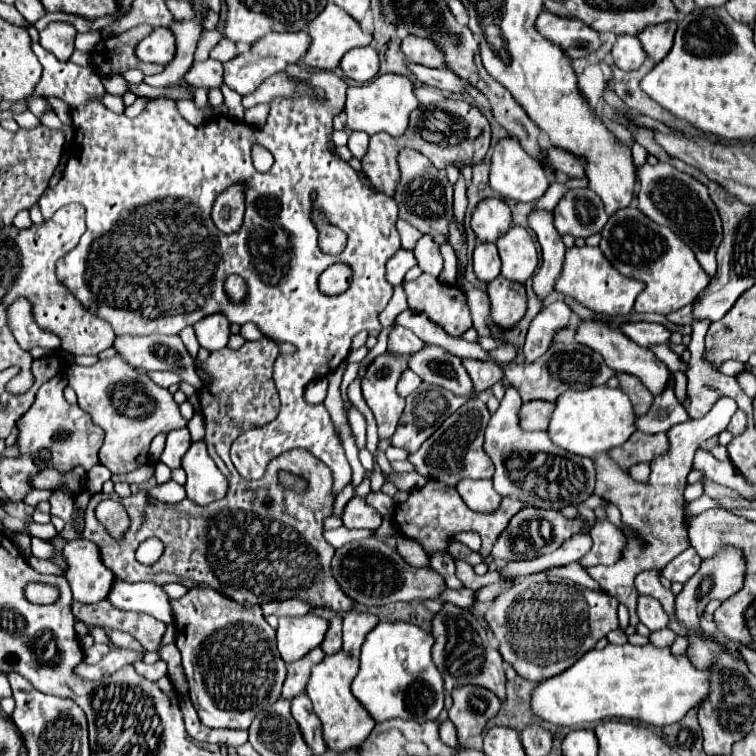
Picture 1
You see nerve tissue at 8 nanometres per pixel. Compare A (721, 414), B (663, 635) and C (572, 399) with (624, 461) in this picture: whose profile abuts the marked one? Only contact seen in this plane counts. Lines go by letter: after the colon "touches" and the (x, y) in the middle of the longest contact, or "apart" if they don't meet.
A: touches (617, 463)
B: apart
C: touches (623, 443)

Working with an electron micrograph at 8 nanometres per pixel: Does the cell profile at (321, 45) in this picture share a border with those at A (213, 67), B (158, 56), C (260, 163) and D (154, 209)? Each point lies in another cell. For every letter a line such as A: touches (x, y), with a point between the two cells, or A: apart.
A: apart
B: apart
C: apart
D: touches (314, 70)

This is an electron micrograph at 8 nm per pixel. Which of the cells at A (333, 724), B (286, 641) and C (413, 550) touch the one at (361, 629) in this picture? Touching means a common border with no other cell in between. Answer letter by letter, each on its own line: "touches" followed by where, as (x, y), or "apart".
A: touches (348, 654)
B: apart
C: apart

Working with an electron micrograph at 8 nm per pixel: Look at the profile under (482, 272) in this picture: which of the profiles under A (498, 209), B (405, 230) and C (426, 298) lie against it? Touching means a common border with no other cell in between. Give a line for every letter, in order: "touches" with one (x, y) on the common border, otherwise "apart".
A: touches (486, 242)
B: apart
C: apart

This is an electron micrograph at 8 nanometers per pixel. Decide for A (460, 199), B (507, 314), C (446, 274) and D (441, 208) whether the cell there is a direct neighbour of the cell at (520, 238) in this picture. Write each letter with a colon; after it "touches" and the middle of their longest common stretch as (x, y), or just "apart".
A: apart
B: touches (510, 280)
C: apart
D: apart

